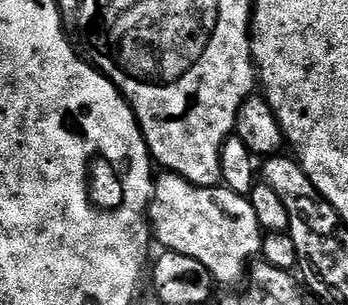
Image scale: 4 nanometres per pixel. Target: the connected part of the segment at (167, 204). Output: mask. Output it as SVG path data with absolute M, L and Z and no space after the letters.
M165 172L156 177L153 186L153 200L149 203L147 213L151 225L152 235L162 245L162 249L170 252L178 252L195 258L201 262L213 276L218 285L237 284L245 276L245 267L249 260L262 255L263 229L259 218L255 218L253 201L248 195L235 193L226 186L215 188L196 188L191 182L187 182L182 176L176 176L173 172Z

